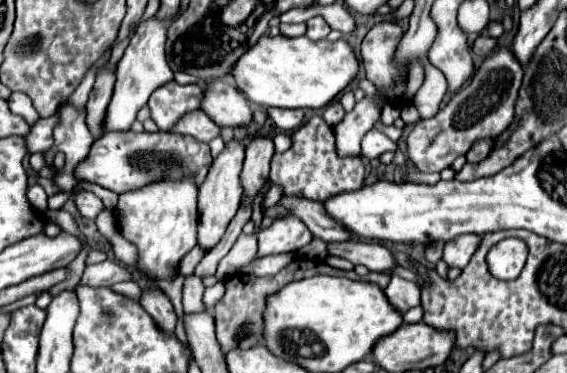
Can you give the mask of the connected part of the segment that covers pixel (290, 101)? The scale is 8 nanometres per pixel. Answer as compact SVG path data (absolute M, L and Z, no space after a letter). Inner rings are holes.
M260 37L254 49L242 55L242 61L234 65L234 79L238 89L246 95L250 103L262 107L286 107L286 109L322 109L338 93L342 93L348 83L358 75L360 61L348 41L340 39L330 43L310 41L308 37Z

